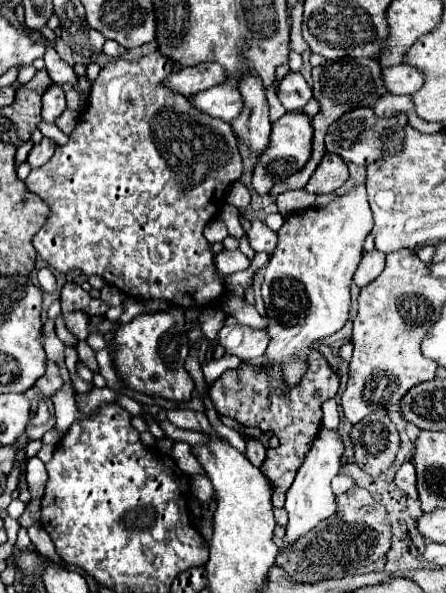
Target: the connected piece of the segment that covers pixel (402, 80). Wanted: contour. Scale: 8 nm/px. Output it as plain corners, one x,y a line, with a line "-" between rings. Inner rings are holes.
391,66
383,70
383,82
391,94
415,94
423,86
423,72
415,66

